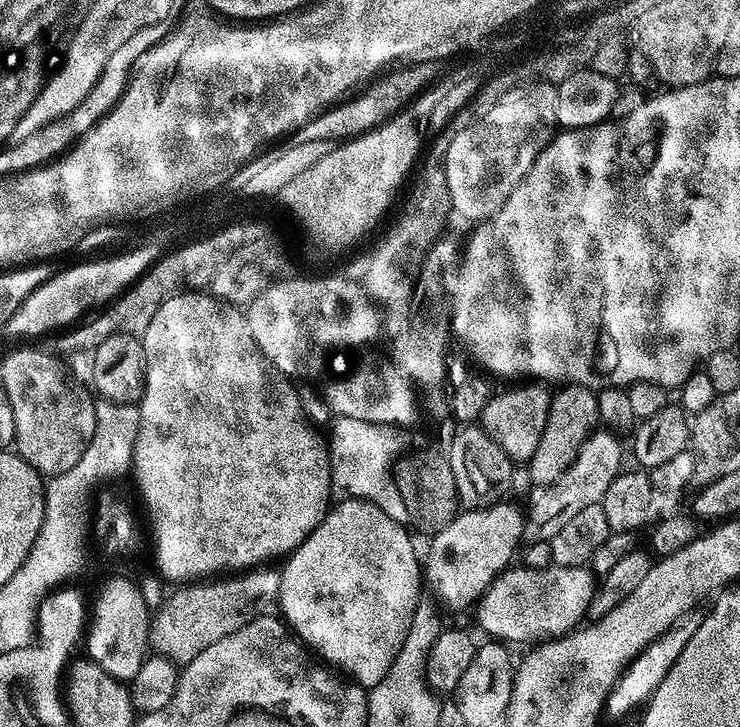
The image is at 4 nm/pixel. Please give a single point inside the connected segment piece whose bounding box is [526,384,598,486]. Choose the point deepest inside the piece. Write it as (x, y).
(572, 417)

